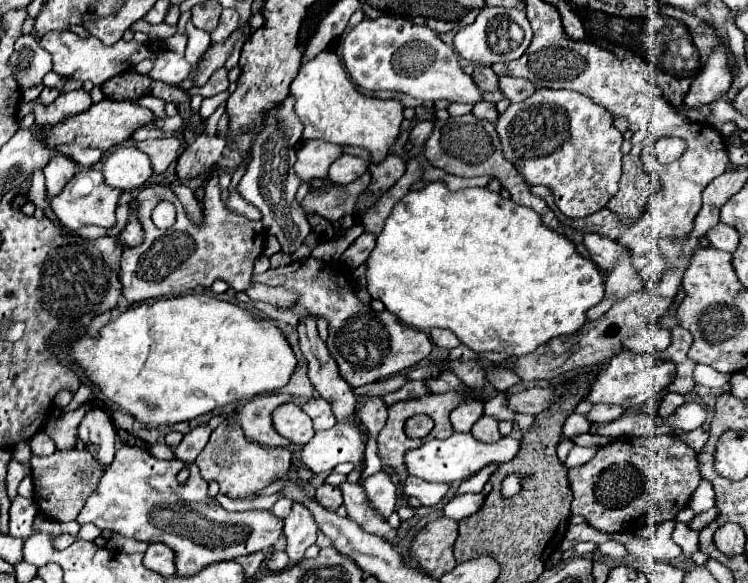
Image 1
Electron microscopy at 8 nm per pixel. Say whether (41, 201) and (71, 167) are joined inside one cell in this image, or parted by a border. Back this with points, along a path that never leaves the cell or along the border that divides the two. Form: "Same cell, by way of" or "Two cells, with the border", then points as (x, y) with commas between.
Two cells, with the border (42, 170), (46, 179), (46, 190), (48, 191), (49, 197)

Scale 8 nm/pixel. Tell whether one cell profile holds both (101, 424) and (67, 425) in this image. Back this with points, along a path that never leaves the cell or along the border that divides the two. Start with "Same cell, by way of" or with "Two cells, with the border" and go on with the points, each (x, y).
Two cells, with the border (78, 438), (78, 428), (81, 424), (81, 421), (85, 418), (85, 415), (87, 415), (87, 413), (90, 413), (93, 409), (96, 409), (100, 406)

